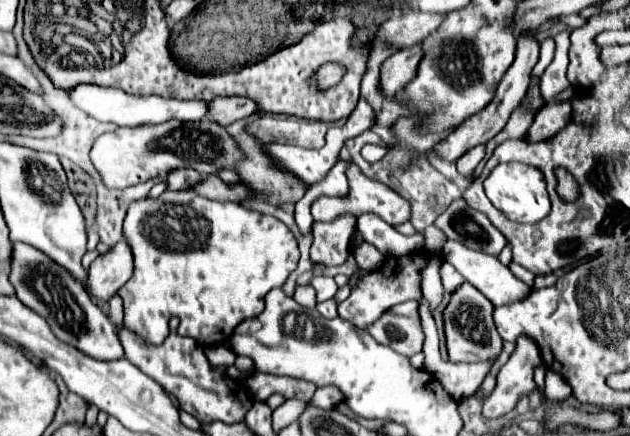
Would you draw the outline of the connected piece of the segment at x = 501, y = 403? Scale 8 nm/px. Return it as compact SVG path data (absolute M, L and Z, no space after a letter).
M526 335L516 341L514 353L498 373L494 391L484 399L484 417L496 419L512 411L518 399L536 389L534 369L542 363L536 341Z

